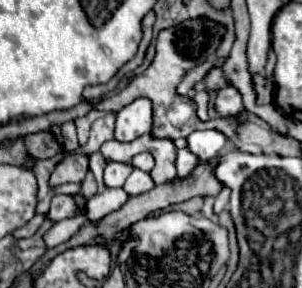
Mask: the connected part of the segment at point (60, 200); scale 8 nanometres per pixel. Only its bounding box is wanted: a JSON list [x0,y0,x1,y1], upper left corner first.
[46,195,82,222]

